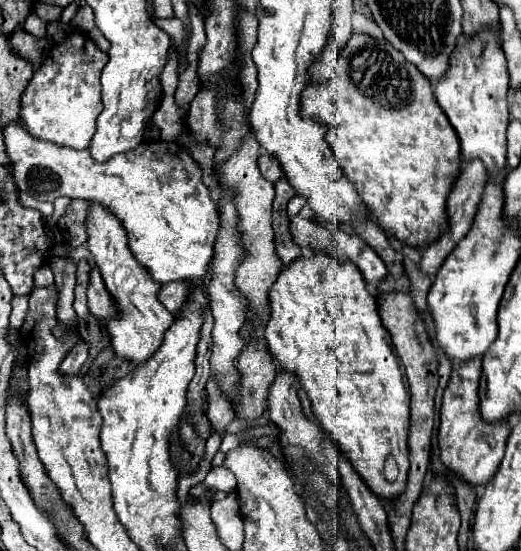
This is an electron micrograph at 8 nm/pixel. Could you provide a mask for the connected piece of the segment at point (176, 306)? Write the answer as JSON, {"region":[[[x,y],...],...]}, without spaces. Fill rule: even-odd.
{"region":[[[180,280],[180,282],[168,282],[168,284],[164,284],[158,298],[160,298],[160,302],[162,302],[172,314],[176,314],[176,312],[186,304],[188,296],[190,296],[190,282],[188,282],[188,280],[186,280],[186,282]]]}

